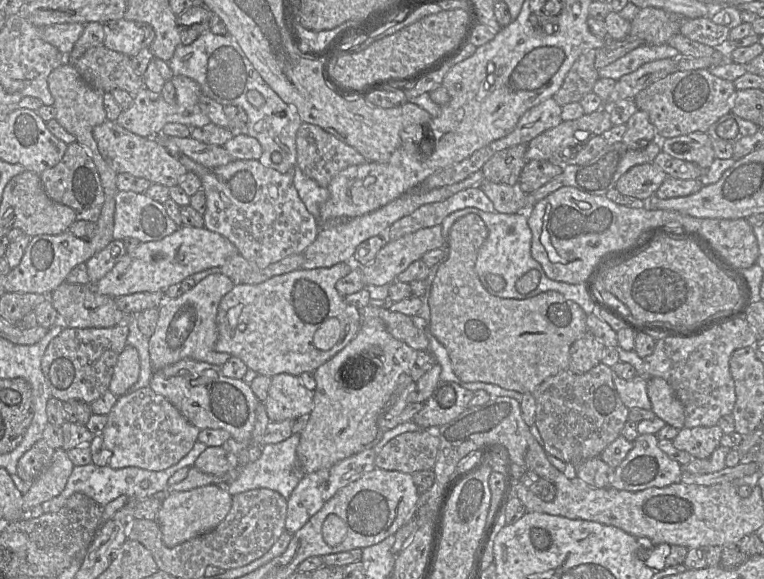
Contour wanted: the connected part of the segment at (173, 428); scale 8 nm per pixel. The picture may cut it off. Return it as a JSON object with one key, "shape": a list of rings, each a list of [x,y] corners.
{"shape":[[[150,387],[129,391],[118,397],[107,417],[101,436],[105,448],[112,453],[108,466],[113,469],[132,466],[163,471],[190,452],[200,432],[171,402]]]}

